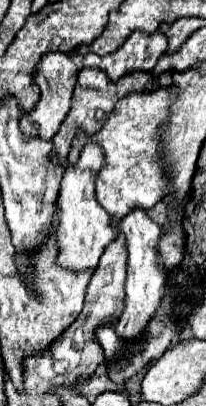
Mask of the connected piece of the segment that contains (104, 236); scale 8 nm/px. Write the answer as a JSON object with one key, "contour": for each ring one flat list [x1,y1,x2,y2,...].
{"contour":[[87,145,77,161,75,167,67,167,63,181,61,181,61,193,59,193,59,225,57,225,57,265,71,269,71,271,85,271,85,269,97,269,99,257,103,249,115,239,117,231,111,225,111,217,101,207,101,203,95,199,95,175,99,173,99,167,103,167,103,153,99,151,99,145]]}

